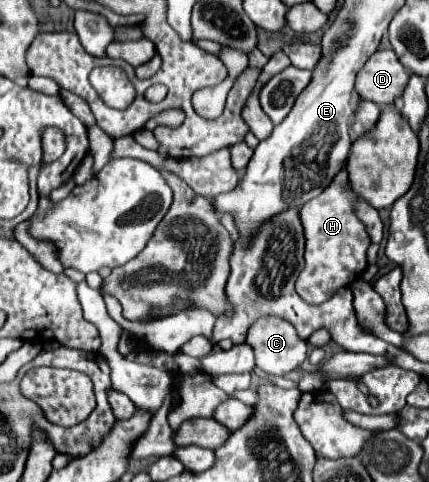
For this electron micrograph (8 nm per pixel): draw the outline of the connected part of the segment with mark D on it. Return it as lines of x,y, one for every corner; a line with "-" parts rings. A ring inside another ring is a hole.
377,50
357,72
355,92
361,98
385,106
391,104
405,88
409,72
397,60
393,50

